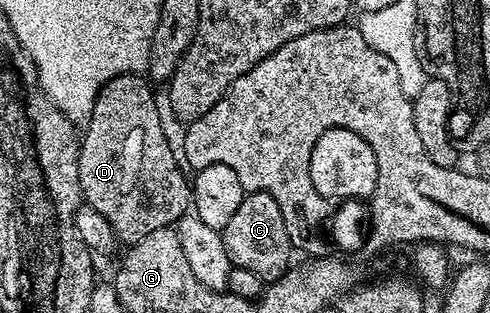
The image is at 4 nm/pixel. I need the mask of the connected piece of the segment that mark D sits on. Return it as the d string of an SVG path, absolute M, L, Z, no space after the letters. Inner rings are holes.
M144 74L114 76L98 92L94 112L79 139L78 176L83 201L106 216L124 244L179 222L189 213L192 201L192 187L180 171L177 151L172 151L164 135L164 122L152 89L153 83Z

